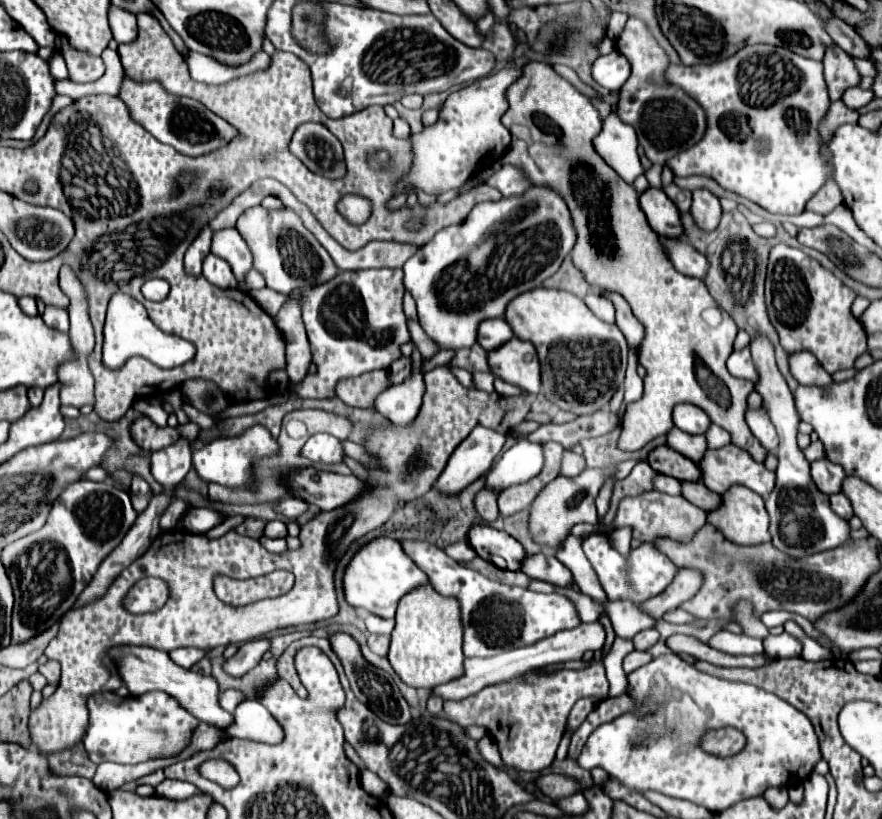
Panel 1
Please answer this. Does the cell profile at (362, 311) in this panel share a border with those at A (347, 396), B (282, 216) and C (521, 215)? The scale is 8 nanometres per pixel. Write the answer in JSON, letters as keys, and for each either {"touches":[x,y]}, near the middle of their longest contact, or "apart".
{"A":{"touches":[357,377]},"B":{"touches":[321,284]},"C":{"touches":[402,279]}}

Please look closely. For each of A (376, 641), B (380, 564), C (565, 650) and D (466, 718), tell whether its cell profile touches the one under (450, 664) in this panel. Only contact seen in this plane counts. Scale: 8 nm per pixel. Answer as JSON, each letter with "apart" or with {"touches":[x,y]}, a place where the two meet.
{"A":{"touches":[388,646]},"B":{"touches":[406,594]},"C":{"touches":[454,678]},"D":"apart"}

